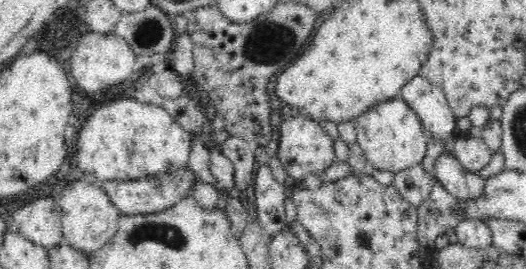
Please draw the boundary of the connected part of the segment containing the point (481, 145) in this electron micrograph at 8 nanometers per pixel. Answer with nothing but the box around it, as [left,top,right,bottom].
[454,138,493,172]

